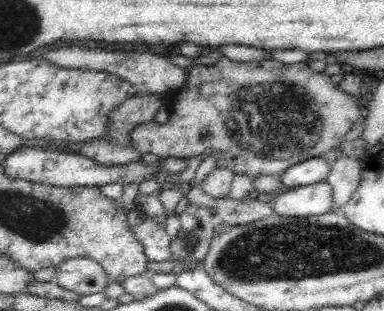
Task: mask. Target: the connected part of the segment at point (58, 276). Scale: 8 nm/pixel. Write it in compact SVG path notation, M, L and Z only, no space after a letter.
M72 258L56 268L54 282L79 295L104 291L108 275L92 258Z

